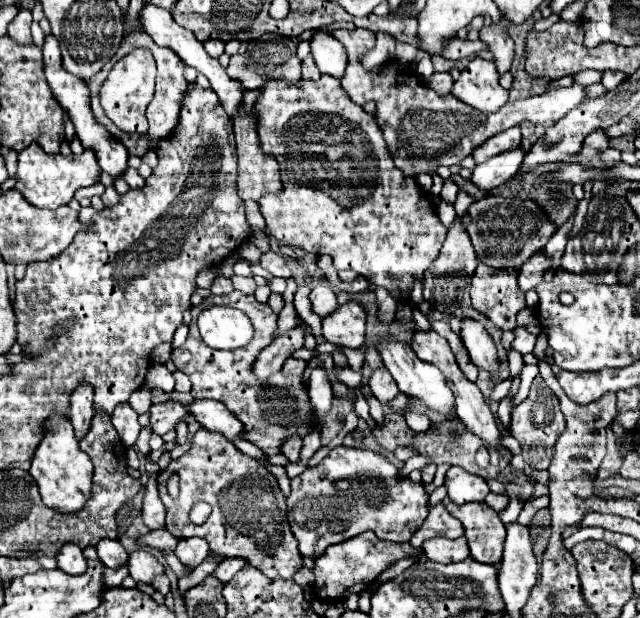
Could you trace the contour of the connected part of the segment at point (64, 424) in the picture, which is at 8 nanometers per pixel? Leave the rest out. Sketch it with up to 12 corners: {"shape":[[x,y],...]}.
{"shape":[[50,420],[30,476],[42,502],[86,508],[92,464],[70,420]]}

